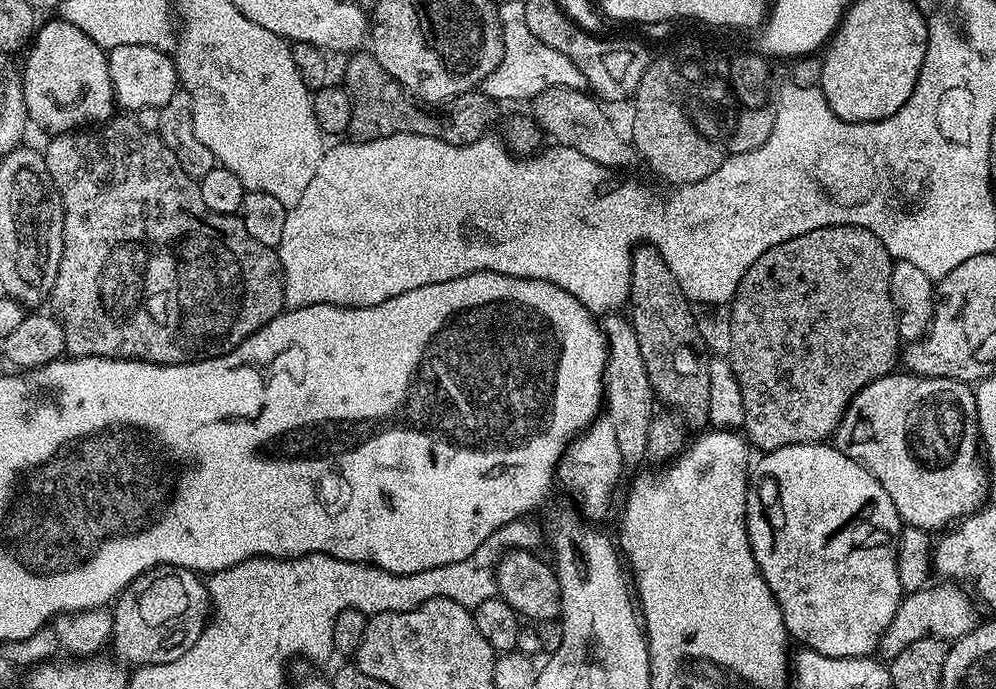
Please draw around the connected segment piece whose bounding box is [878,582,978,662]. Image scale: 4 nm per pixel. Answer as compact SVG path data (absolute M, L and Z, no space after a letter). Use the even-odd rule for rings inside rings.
M933 583L931 586L919 588L916 592L907 593L901 599L898 610L894 614L894 622L890 622L890 626L886 626L880 639L878 652L885 661L891 662L898 654L902 654L902 650L906 650L906 646L918 642L922 638L938 638L951 642L959 636L970 634L970 630L976 628L978 623L977 605L974 603L973 597L967 591L964 593L960 589L963 587L959 583L936 583L940 584L934 585L935 583Z

